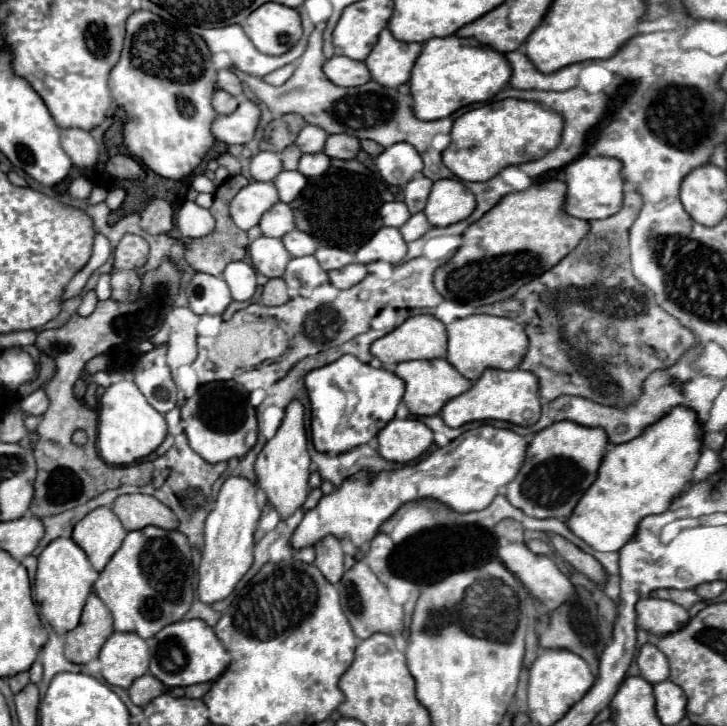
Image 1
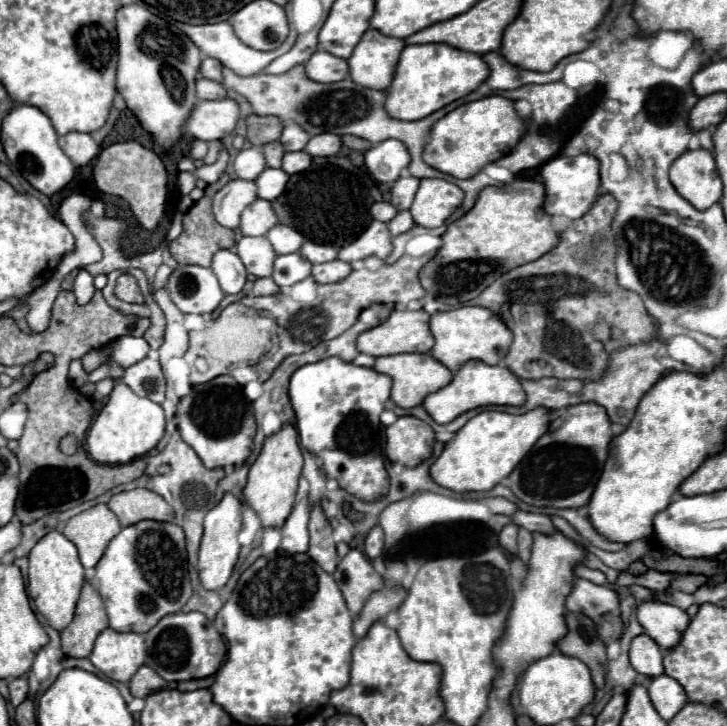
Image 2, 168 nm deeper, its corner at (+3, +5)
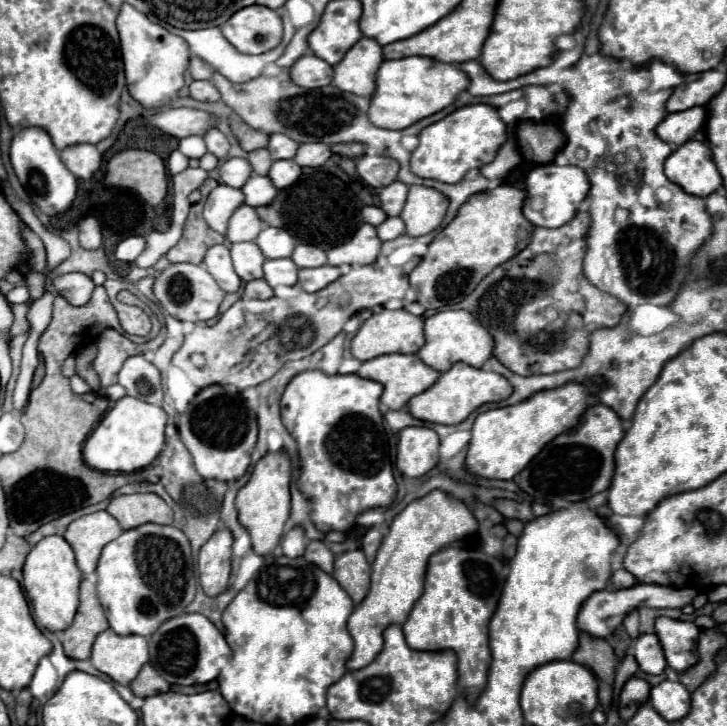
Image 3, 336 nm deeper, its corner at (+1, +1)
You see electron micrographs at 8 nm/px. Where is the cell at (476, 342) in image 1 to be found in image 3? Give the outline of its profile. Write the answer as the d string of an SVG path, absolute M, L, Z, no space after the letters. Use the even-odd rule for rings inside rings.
M440 311L426 317L424 335L426 345L418 351L418 357L440 373L444 373L446 369L460 361L472 367L482 367L494 355L494 337L468 311Z

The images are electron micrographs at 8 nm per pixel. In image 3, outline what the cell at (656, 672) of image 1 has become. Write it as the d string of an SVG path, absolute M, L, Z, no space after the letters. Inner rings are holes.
M640 635L634 641L634 657L640 671L648 675L660 675L666 669L666 657L656 635Z

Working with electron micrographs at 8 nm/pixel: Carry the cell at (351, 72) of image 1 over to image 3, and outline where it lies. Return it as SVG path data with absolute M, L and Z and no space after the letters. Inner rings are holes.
M304 55L290 67L290 75L304 89L320 89L332 83L334 67L316 55Z

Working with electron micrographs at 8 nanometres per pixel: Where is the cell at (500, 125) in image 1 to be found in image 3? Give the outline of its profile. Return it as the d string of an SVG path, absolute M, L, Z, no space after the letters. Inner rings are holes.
M466 105L450 113L438 123L428 125L420 133L420 145L414 149L410 167L418 177L438 179L442 183L458 183L474 167L494 161L498 149L506 143L506 123L492 105Z

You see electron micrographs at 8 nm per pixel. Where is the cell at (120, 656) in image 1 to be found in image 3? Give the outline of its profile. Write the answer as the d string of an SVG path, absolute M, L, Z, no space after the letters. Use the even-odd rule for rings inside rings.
M112 629L100 633L92 647L92 665L120 685L130 685L144 663L148 663L148 641L138 635L116 635Z

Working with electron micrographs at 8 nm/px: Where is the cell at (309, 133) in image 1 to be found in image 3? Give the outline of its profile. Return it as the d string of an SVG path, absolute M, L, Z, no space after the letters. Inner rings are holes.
M276 133L270 137L268 149L272 153L272 159L294 159L296 151L298 151L300 143L296 143L294 139L290 139L284 133Z

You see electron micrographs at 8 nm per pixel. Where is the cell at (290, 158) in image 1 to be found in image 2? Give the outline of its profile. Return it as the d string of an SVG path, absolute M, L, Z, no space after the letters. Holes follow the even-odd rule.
M272 141L268 145L262 147L262 153L266 157L266 165L268 167L280 167L282 165L282 157L284 157L284 147L280 141Z

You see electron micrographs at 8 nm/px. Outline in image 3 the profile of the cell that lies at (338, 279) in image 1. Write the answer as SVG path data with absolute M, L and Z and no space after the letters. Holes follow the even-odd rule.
M322 265L316 269L300 269L298 285L304 291L314 293L314 291L320 291L320 289L328 287L330 283L334 283L340 275L342 275L340 267L332 267L332 265Z

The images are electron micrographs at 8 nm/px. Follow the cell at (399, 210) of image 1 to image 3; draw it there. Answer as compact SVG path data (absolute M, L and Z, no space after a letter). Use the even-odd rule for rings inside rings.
M368 205L366 209L362 209L362 217L364 217L364 221L366 223L370 223L370 225L380 225L380 223L384 223L388 217L386 217L386 213L382 213L382 209L380 207L376 207L376 205Z

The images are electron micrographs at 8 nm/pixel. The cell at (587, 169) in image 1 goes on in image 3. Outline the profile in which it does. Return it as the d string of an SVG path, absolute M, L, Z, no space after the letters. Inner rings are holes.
M546 163L534 167L526 175L526 191L528 191L528 199L524 203L526 219L536 227L560 227L576 217L578 205L586 199L590 191L590 181L586 173L576 165L560 167L556 163Z

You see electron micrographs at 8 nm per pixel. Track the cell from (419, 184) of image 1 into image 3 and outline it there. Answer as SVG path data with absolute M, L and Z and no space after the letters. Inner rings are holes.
M394 181L388 187L382 187L378 191L380 201L382 201L382 209L386 211L388 217L396 217L402 213L404 205L406 205L406 197L408 197L408 185L402 181Z

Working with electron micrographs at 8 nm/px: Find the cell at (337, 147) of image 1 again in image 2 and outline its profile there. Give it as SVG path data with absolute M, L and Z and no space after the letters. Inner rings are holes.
M320 133L316 137L312 137L308 141L308 145L304 147L304 151L310 155L310 157L330 157L330 155L336 155L342 147L342 141L338 135L334 133Z

